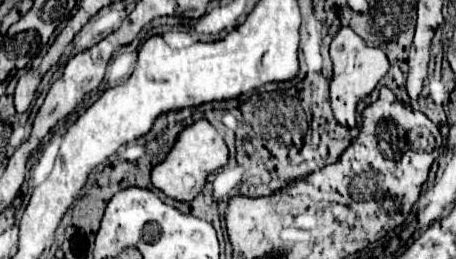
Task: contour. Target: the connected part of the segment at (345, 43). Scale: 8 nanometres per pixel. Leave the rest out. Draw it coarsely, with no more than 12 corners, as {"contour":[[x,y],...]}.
{"contour":[[351,27],[331,41],[331,107],[355,125],[355,105],[389,71],[383,49]]}

